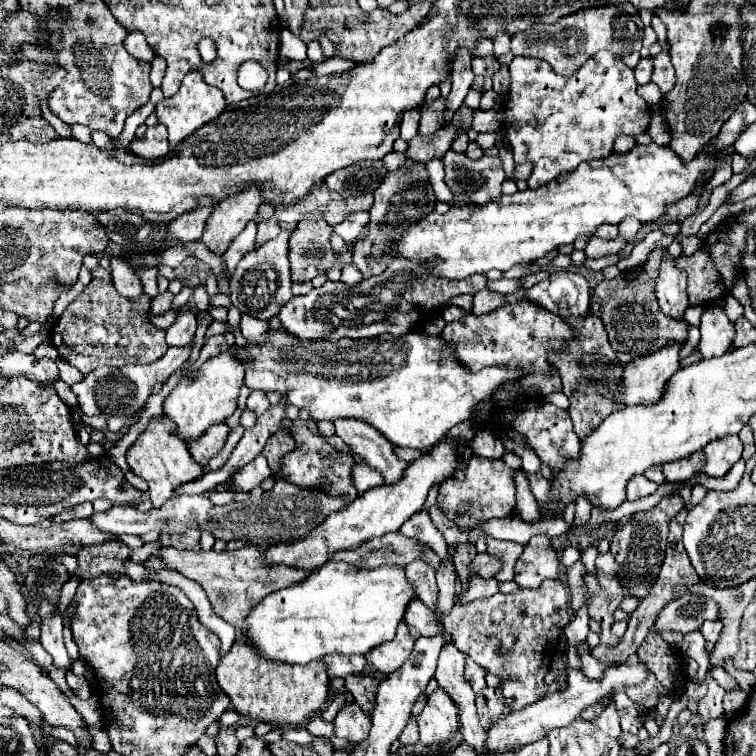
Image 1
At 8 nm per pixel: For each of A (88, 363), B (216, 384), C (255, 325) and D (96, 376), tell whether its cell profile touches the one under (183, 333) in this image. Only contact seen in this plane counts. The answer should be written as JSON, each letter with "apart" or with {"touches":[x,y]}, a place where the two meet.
{"A":{"touches":[165,339]},"B":"apart","C":"apart","D":{"touches":[181,347]}}

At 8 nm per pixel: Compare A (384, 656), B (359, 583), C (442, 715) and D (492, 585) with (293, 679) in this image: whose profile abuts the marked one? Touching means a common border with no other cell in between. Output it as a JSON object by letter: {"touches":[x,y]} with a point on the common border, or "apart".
{"A":"apart","B":{"touches":[274,660]},"C":"apart","D":"apart"}

